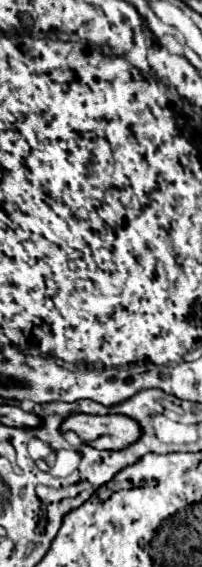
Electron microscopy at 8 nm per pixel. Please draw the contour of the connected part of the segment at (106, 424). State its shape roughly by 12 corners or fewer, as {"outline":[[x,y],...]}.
{"outline":[[70,415],[94,449],[126,449],[140,425],[126,415]]}

